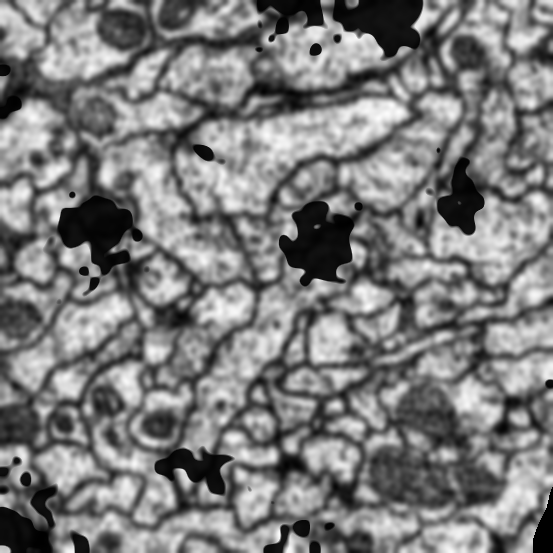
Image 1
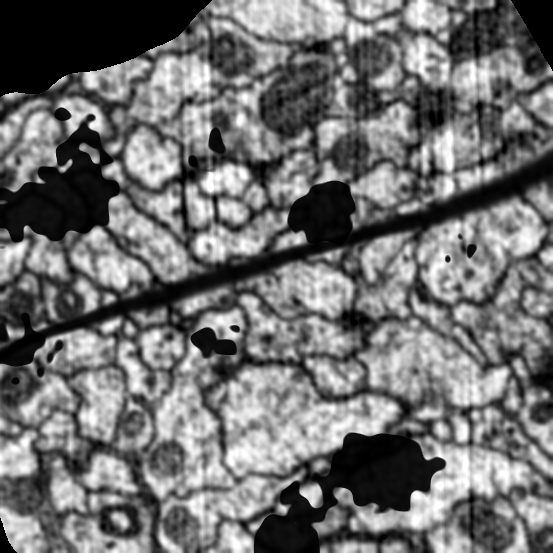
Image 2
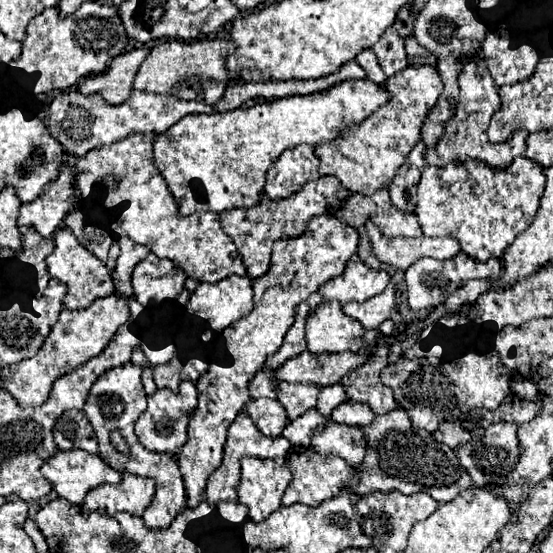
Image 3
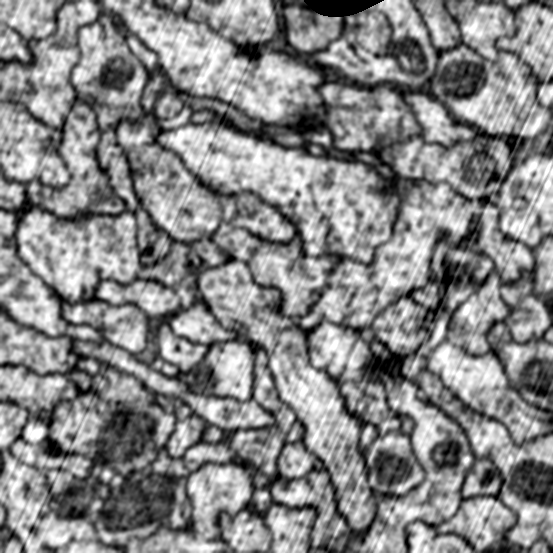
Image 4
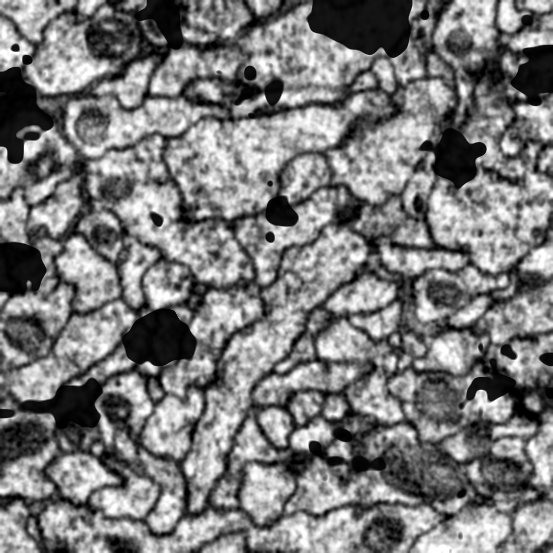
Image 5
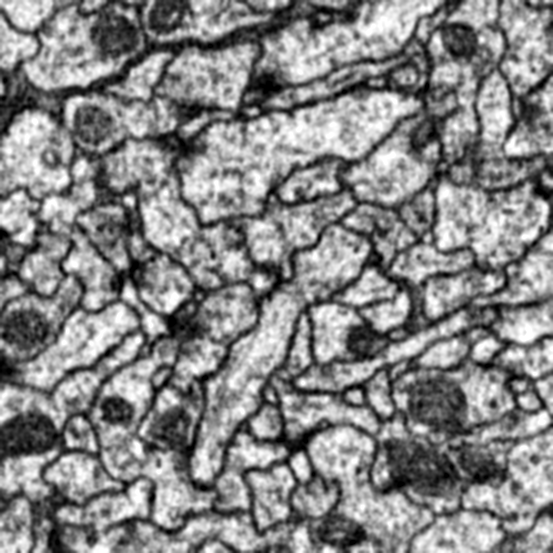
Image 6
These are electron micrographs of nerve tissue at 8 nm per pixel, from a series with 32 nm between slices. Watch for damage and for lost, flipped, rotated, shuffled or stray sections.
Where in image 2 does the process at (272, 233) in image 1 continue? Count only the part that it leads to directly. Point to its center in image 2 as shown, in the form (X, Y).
(271, 337)

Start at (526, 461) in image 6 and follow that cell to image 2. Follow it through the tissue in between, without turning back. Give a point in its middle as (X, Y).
(433, 63)

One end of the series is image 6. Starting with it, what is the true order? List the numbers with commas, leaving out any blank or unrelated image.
6, 4, 1, 3, 5, 2

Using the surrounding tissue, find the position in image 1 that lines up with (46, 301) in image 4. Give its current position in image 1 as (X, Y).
(519, 285)

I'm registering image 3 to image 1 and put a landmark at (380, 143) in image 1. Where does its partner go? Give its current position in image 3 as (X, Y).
(362, 127)

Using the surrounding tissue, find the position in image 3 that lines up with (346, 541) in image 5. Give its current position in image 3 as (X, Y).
(343, 531)

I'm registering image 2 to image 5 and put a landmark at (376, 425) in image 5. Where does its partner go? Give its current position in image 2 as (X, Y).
(282, 158)

